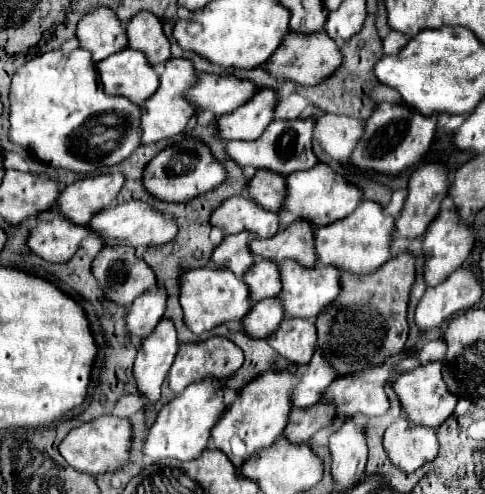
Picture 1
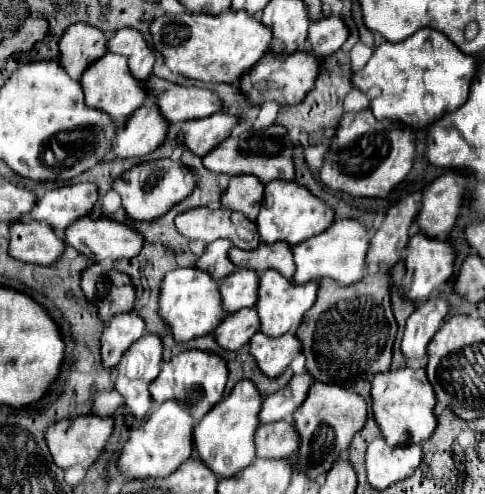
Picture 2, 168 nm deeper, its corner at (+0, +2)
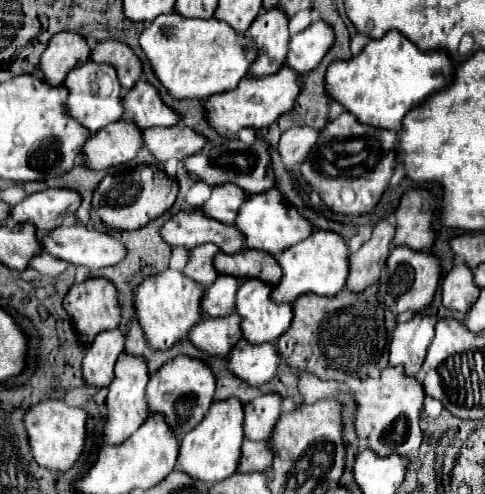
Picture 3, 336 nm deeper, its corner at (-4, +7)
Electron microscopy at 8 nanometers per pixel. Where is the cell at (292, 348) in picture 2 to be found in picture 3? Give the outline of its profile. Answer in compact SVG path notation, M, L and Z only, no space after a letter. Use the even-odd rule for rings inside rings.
M236 341L234 349L228 355L228 371L238 377L240 381L244 381L250 387L260 387L264 383L268 383L274 375L276 375L276 367L280 365L280 355L274 347L274 343L264 343L264 345L250 345L246 341Z

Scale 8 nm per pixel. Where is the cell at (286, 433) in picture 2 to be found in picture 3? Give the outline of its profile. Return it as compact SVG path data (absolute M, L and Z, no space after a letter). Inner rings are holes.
M248 441L242 443L242 461L238 471L266 471L272 461L272 453L268 451L268 441Z

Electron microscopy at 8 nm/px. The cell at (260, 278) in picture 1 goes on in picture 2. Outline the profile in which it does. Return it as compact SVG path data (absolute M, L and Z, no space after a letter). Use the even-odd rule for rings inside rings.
M234 270L220 284L220 292L224 308L228 312L252 308L258 300L258 274L250 274L250 270Z

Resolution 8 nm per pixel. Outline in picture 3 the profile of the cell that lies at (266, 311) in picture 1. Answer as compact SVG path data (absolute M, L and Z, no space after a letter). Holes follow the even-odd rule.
M228 315L228 317L218 317L218 319L202 319L198 321L198 325L194 325L194 329L190 329L188 333L188 341L200 349L206 351L210 355L216 357L226 357L232 349L232 345L240 339L240 325L238 325L238 317L236 315Z

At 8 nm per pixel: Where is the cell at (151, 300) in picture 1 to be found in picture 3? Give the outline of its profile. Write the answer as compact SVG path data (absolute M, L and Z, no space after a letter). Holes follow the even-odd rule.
M118 329L100 333L86 349L82 361L82 377L90 387L108 387L114 377L114 363L124 349L124 333Z

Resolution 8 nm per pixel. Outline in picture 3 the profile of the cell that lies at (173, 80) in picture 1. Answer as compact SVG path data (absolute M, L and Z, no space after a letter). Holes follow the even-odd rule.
M116 121L100 129L82 147L82 163L88 169L110 169L132 161L142 147L142 131L124 121Z

